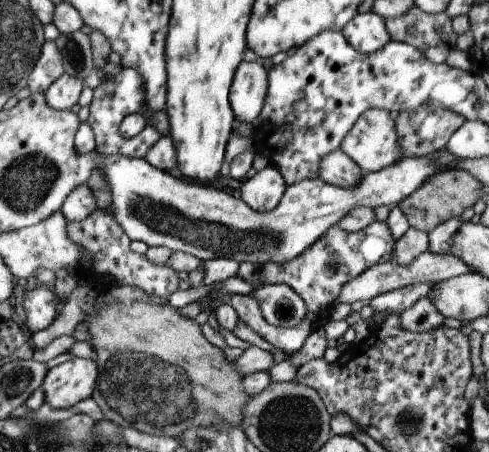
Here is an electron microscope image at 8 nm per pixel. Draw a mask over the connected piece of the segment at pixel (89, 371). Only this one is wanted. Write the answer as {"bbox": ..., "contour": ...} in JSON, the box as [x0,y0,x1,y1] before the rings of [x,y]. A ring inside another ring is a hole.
{"bbox":[40,356,97,409],"contour":[[[75,356],[51,368],[40,385],[44,403],[51,408],[63,409],[92,397],[97,374],[96,362]]]}

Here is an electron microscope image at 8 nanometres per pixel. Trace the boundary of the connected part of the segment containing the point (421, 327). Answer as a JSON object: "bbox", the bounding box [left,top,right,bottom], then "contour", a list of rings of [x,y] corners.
{"bbox":[399,298,443,333],"contour":[[[419,298],[409,308],[399,312],[399,328],[407,332],[425,333],[441,326],[443,319],[431,300]]]}

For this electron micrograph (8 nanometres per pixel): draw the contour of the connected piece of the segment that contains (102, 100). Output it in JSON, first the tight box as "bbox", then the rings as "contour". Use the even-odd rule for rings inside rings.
{"bbox":[87,68,161,158],"contour":[[[121,68],[120,71],[101,86],[93,88],[93,98],[89,103],[89,117],[87,124],[91,126],[91,131],[94,135],[94,151],[99,154],[113,155],[130,158],[143,158],[146,152],[151,148],[161,137],[153,124],[151,124],[151,116],[145,110],[145,100],[143,100],[143,80],[139,76],[139,72],[135,68]],[[133,112],[141,112],[145,116],[145,126],[139,134],[125,138],[119,134],[120,124],[127,114]]]}

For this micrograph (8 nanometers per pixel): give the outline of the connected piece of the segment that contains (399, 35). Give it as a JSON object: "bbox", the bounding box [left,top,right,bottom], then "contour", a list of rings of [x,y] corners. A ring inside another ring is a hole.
{"bbox":[384,6,457,64],"contour":[[[411,6],[401,16],[385,18],[384,26],[390,41],[417,48],[432,64],[445,63],[449,52],[455,49],[457,35],[444,12],[430,14]]]}

